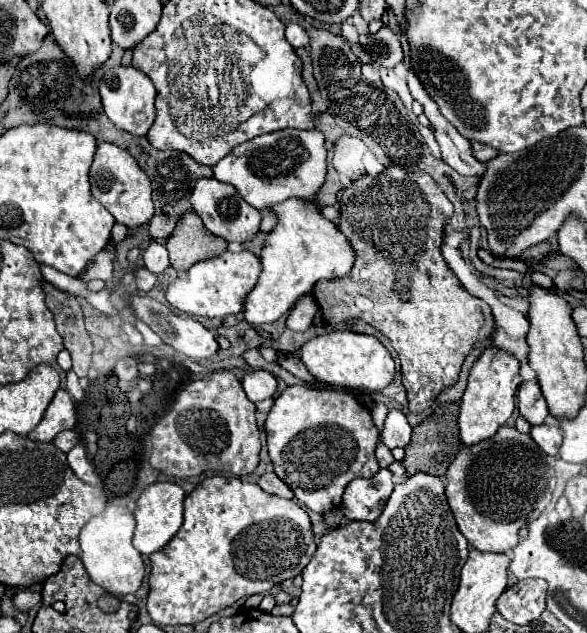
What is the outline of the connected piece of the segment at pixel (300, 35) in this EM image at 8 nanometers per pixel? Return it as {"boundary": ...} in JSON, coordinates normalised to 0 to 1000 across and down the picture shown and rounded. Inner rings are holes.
{"boundary":[[[491,36],[484,49],[487,49],[487,62],[491,62],[491,68],[494,68],[501,77],[518,74],[518,71],[525,68],[525,55],[521,55],[521,49],[518,49],[511,39],[504,39],[504,36]]]}

